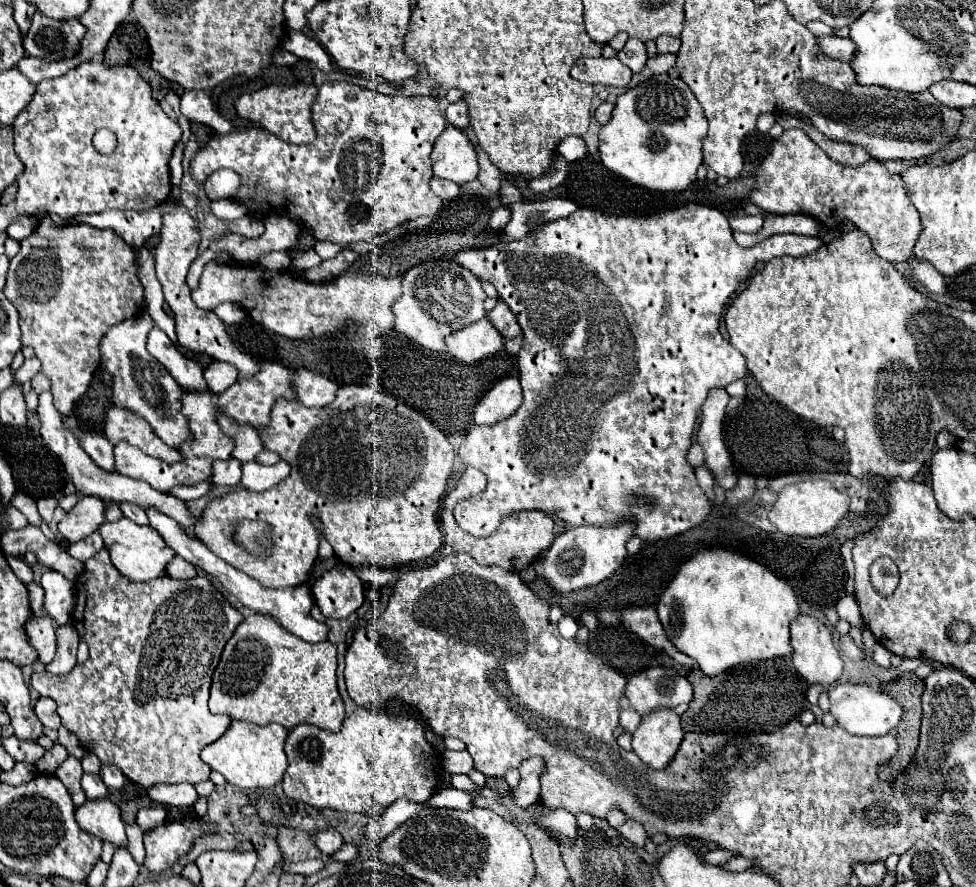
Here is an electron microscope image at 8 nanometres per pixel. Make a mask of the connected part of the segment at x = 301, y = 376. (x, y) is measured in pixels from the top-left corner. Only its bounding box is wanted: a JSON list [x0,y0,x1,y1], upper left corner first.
[296,370,338,408]

